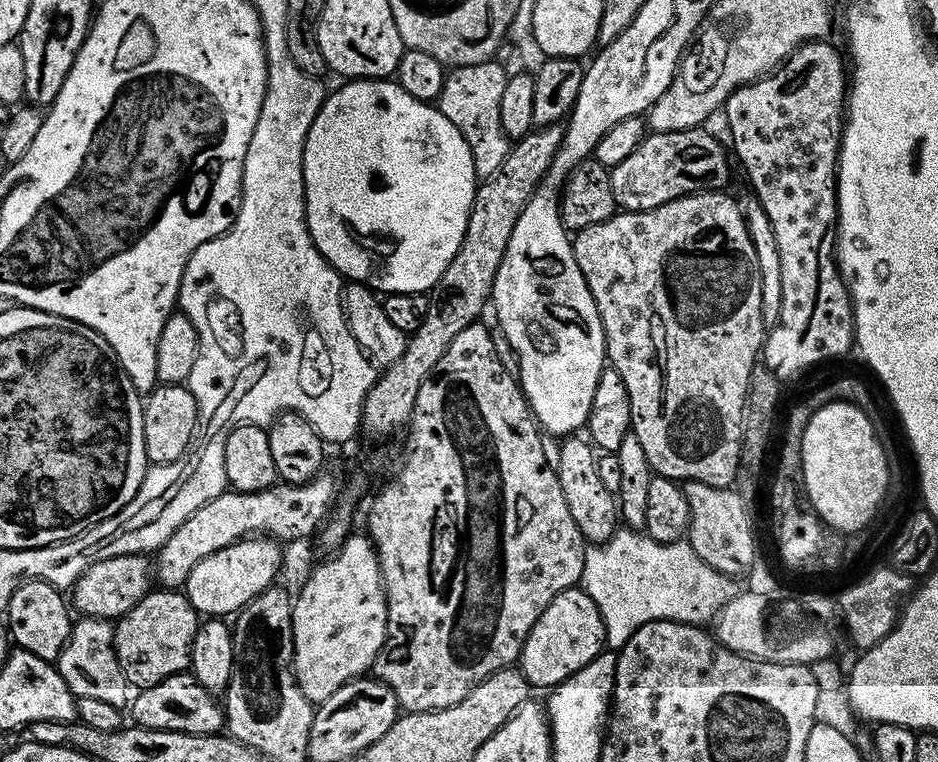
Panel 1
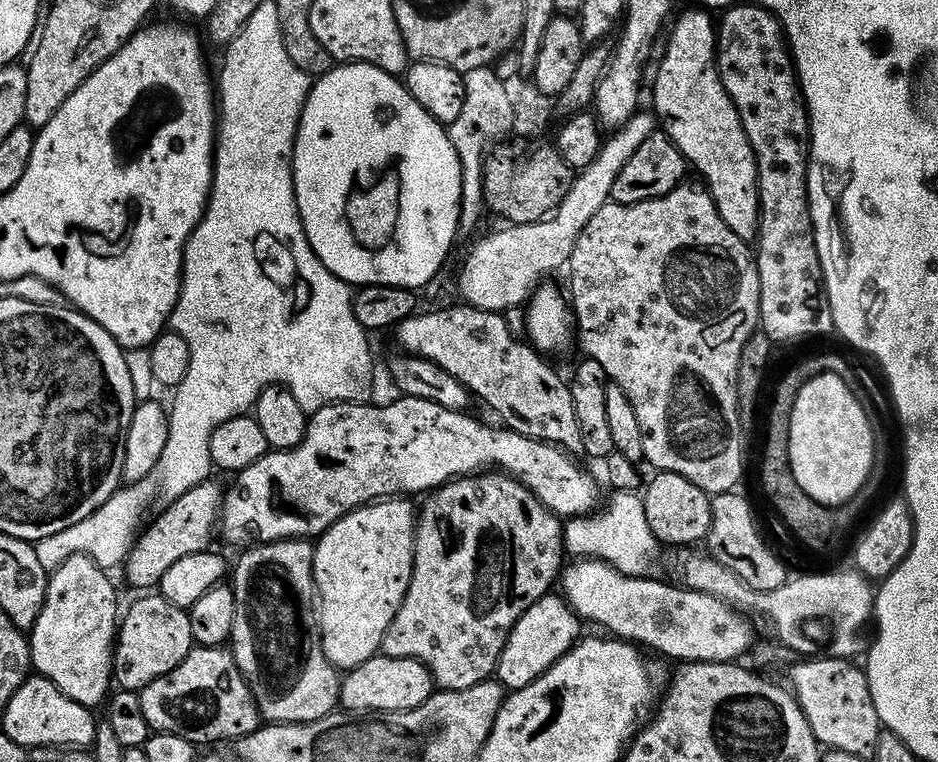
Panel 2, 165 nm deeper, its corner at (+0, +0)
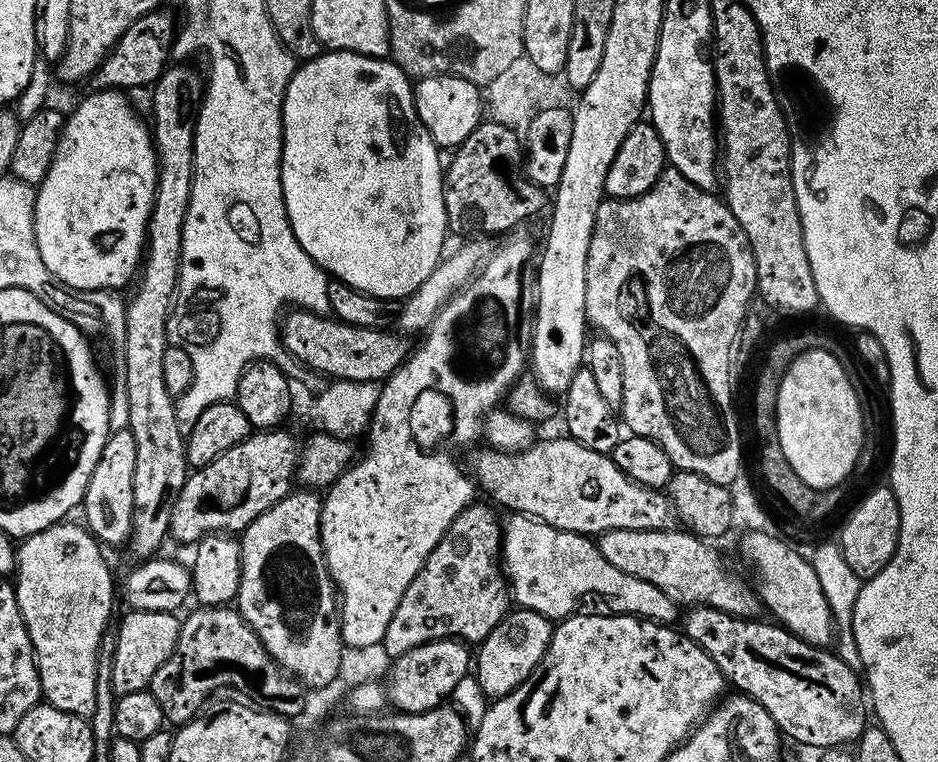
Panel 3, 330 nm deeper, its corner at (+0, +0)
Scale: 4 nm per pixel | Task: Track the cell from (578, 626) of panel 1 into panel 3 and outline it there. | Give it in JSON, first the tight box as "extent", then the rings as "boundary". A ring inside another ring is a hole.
{"extent":[474,607,553,698],"boundary":[[[517,607],[515,610],[509,611],[502,622],[498,622],[498,626],[494,626],[494,630],[490,630],[490,634],[485,640],[481,640],[478,645],[478,651],[474,656],[474,675],[478,686],[482,686],[485,696],[489,698],[499,698],[510,694],[521,684],[526,678],[530,678],[530,674],[538,666],[538,662],[542,658],[542,654],[546,654],[548,643],[552,640],[553,621],[548,617],[538,614],[529,608]]]}

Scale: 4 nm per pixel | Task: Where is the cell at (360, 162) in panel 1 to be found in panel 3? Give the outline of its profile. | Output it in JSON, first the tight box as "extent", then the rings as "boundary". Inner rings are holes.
{"extent":[280,50,449,301],"boundary":[[[328,50],[315,56],[313,60],[303,61],[292,73],[292,81],[284,91],[284,149],[280,155],[284,205],[290,226],[294,230],[294,238],[298,238],[302,250],[306,250],[306,254],[310,254],[314,263],[323,268],[329,277],[346,282],[371,296],[394,301],[408,298],[430,277],[430,272],[442,259],[444,236],[449,235],[444,205],[445,169],[442,167],[442,160],[440,164],[440,156],[441,149],[436,147],[416,113],[413,81],[391,59]]]}

